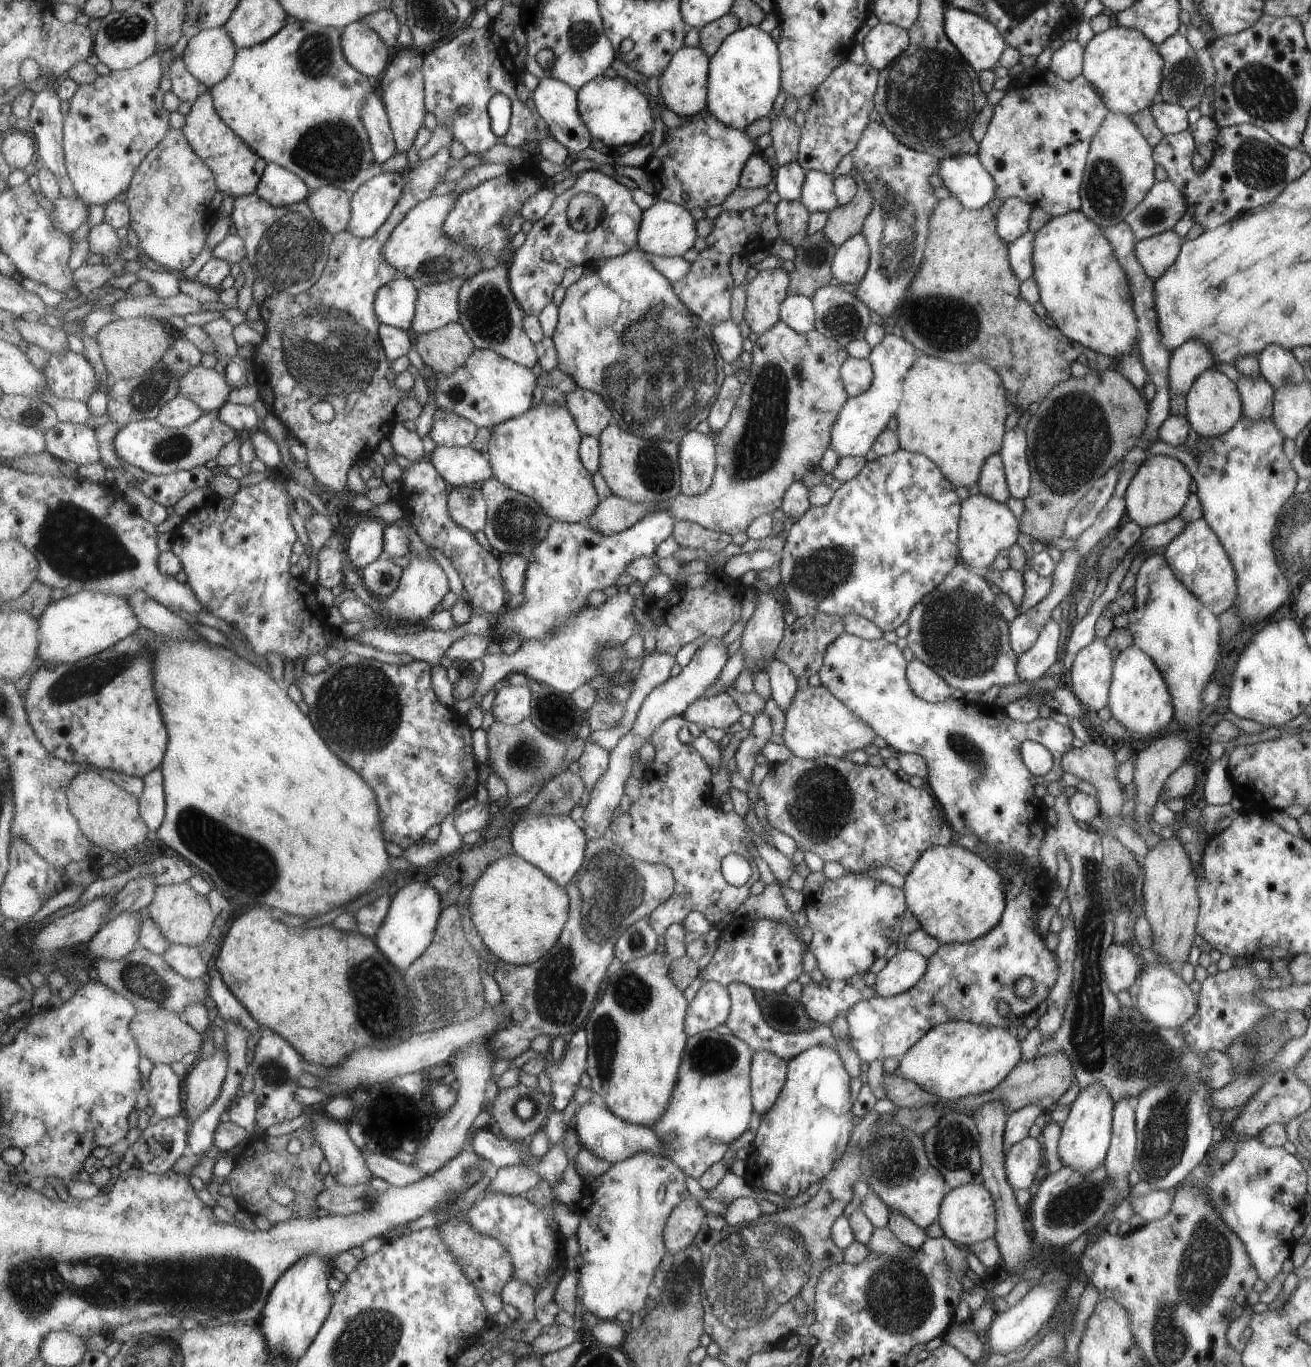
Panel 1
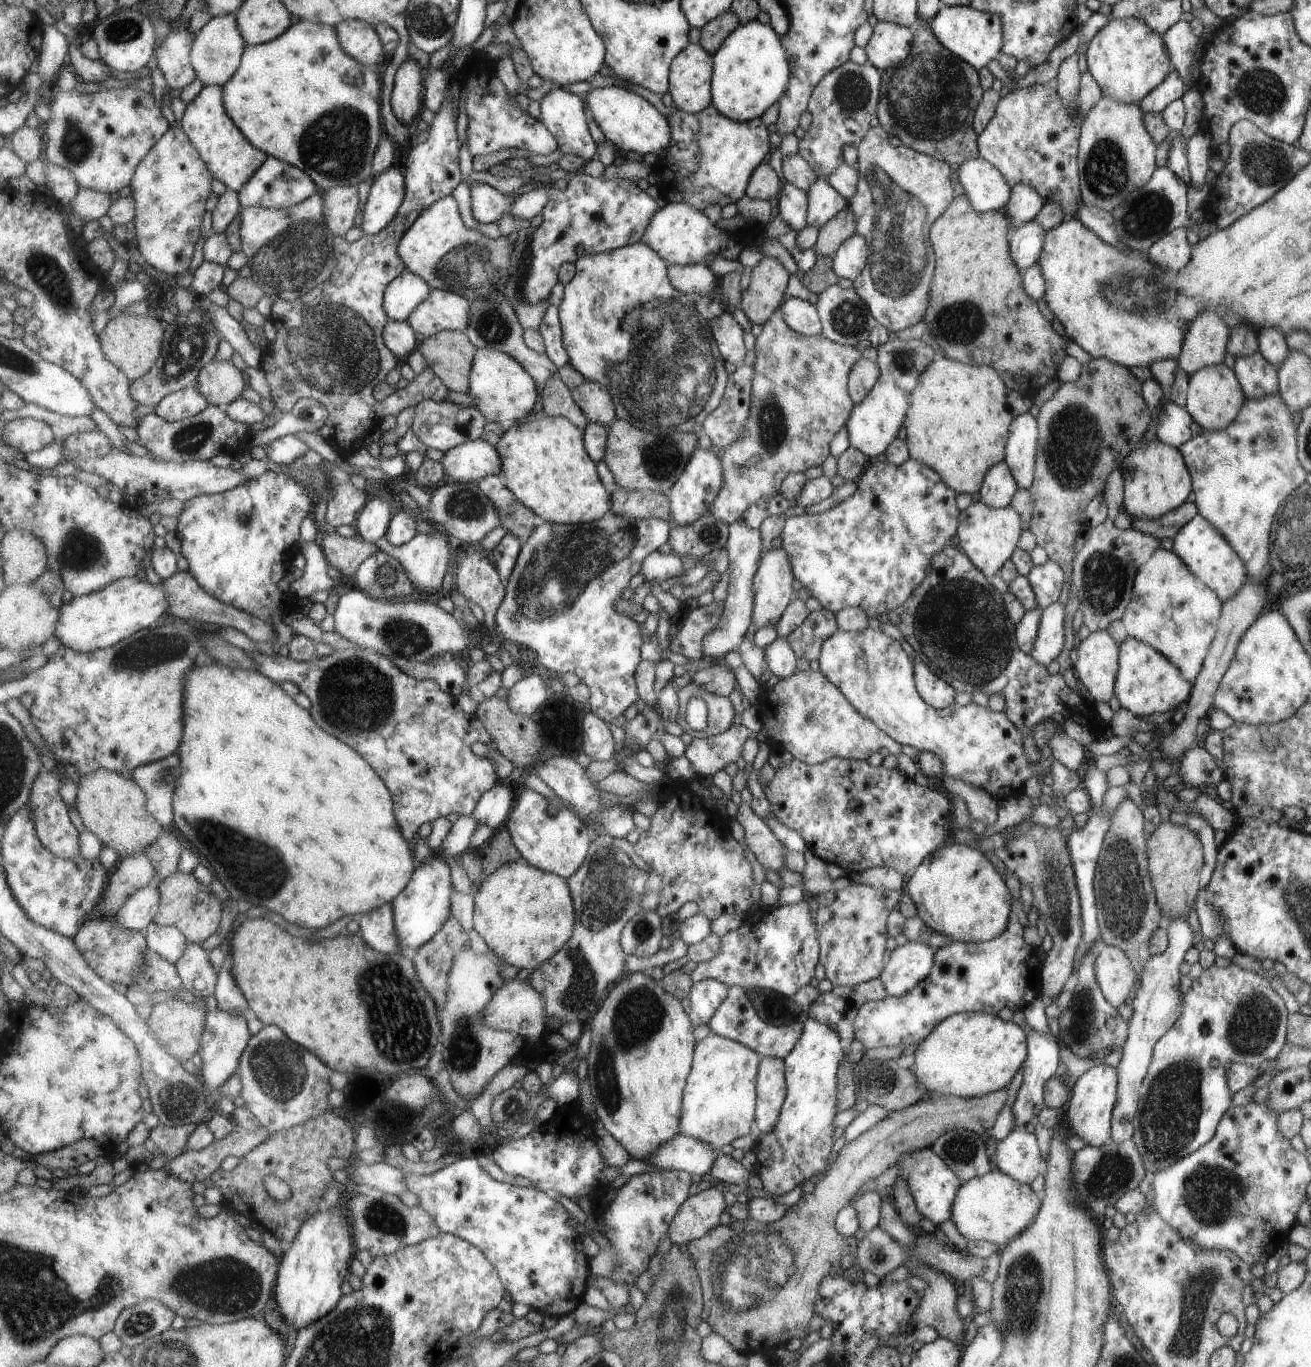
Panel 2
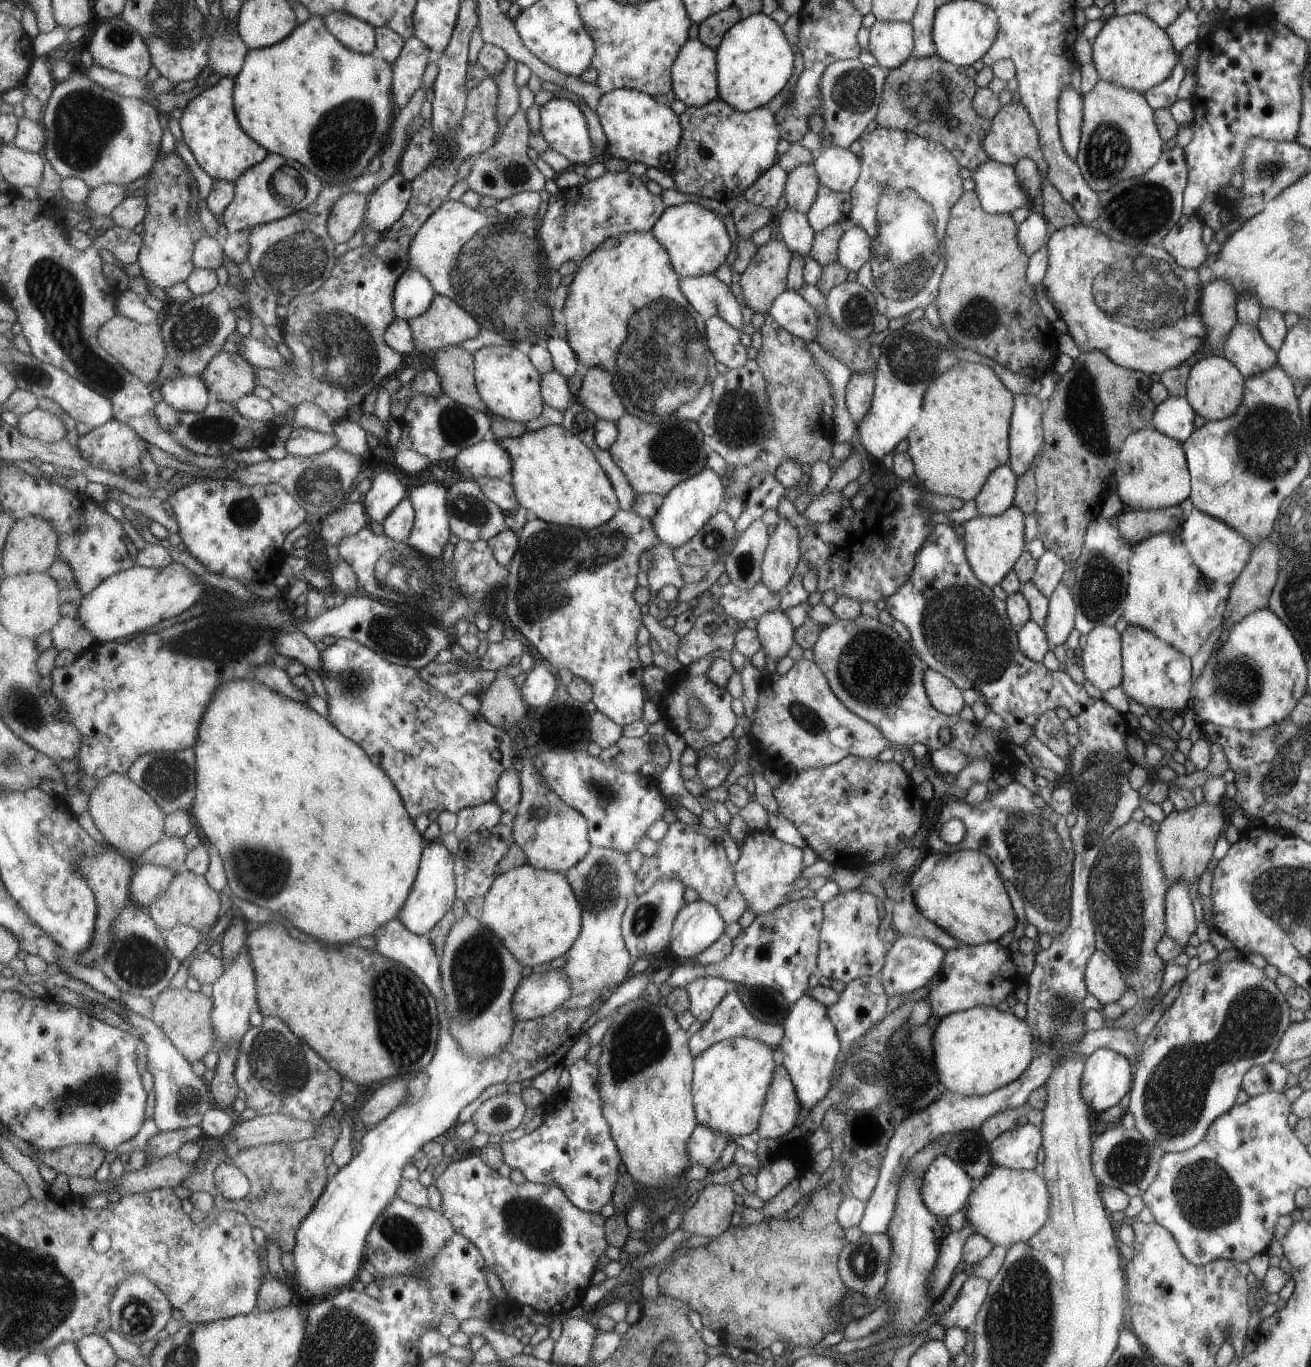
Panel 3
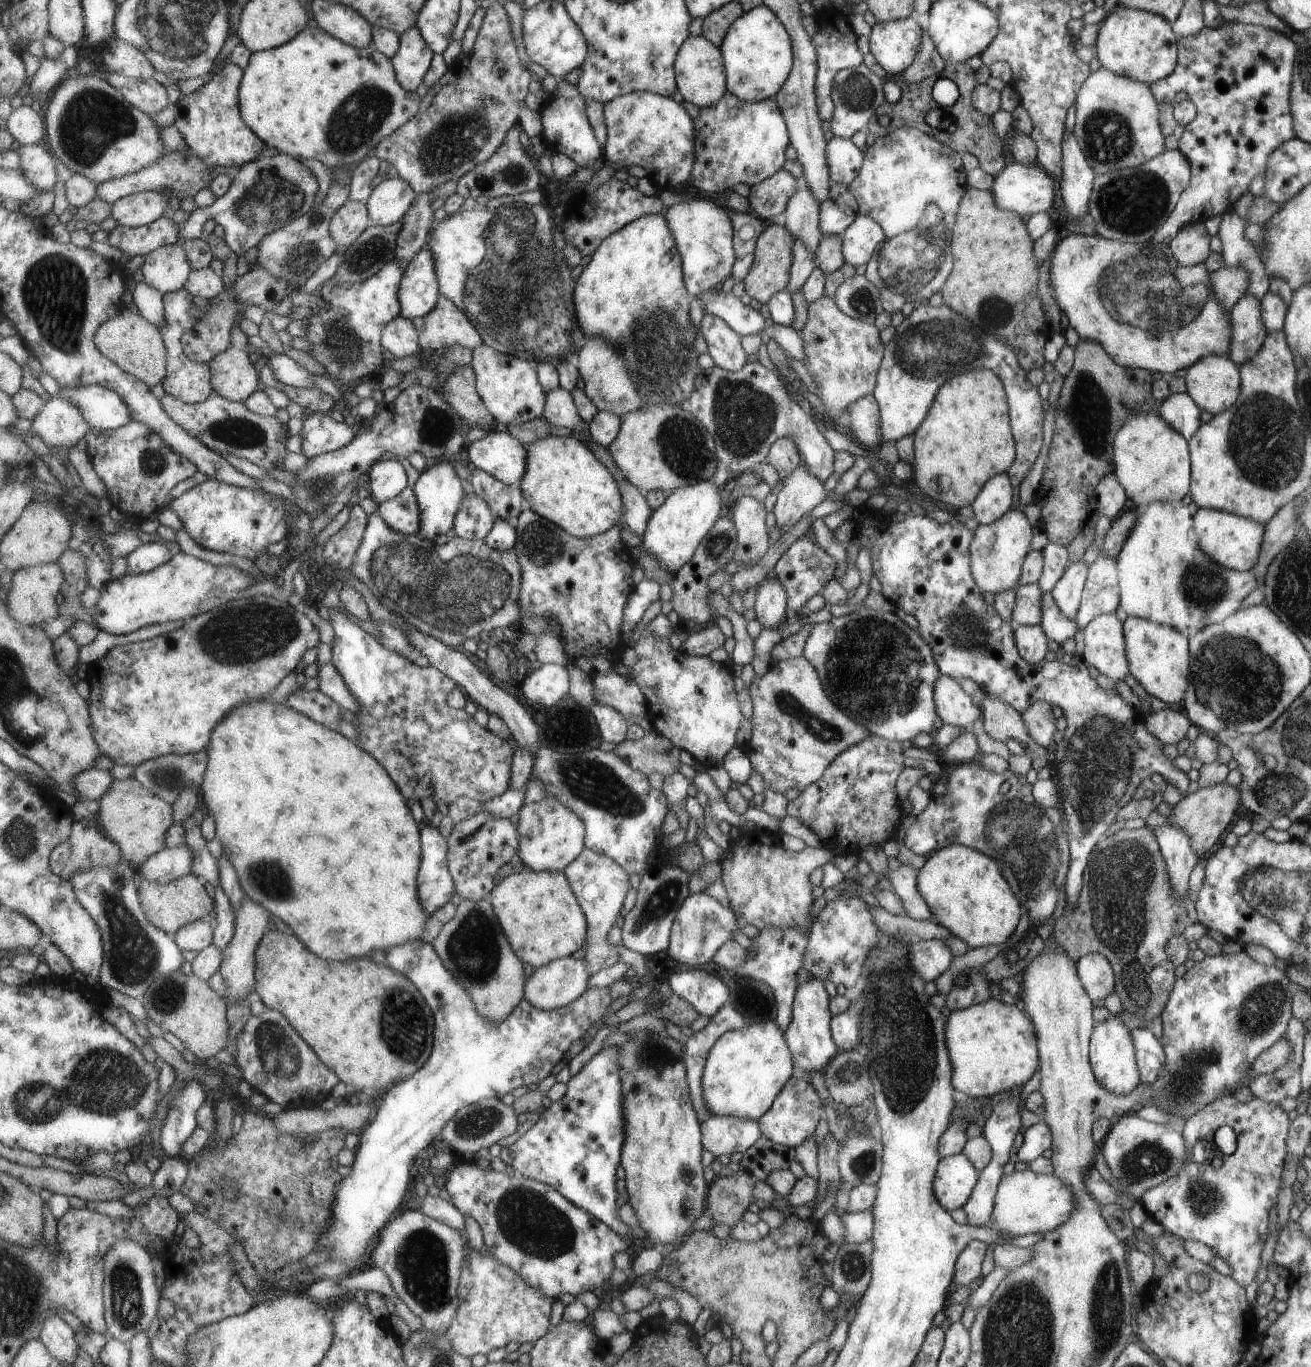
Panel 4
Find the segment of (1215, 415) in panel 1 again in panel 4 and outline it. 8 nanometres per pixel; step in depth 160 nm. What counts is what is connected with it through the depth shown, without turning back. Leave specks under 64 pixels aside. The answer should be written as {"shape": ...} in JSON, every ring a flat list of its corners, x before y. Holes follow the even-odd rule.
{"shape":[[1210,354,1198,358,1186,368,1186,393,1200,410,1212,415,1227,410,1241,392,1238,366,1223,355]]}

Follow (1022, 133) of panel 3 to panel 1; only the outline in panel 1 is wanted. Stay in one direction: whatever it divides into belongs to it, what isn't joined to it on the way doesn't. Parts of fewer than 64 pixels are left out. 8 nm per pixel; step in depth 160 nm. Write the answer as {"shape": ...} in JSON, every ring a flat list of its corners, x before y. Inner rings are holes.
{"shape":[[1020,56,1018,64,1024,70,1010,79,1003,96,992,106,991,118,975,155,993,176,995,198,1005,200,1015,197,1032,207,1041,207,1050,217,1054,217,1080,209,1082,177,1090,142,1109,111,1097,90,1082,74,1065,82,1047,69,1037,70,1034,66,1036,61,1035,57]]}

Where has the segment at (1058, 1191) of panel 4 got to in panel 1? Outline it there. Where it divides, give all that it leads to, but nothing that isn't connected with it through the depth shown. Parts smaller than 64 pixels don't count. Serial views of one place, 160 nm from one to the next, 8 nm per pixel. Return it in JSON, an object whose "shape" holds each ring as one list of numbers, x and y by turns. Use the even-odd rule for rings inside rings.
{"shape":[[965,1184,951,1189,950,1193,946,1194,938,1218,944,1237,957,1244,969,1246,995,1236,998,1210,987,1187,983,1184]]}

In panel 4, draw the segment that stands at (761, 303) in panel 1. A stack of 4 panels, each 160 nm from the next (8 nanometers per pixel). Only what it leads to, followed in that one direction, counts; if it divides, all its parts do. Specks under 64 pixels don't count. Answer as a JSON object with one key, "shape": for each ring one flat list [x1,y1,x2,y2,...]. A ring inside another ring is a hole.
{"shape":[[770,222,765,223,764,231,759,234,754,244,753,262,744,276,745,299,755,306,766,303,778,291,786,288,790,266,793,262,794,238,785,227]]}

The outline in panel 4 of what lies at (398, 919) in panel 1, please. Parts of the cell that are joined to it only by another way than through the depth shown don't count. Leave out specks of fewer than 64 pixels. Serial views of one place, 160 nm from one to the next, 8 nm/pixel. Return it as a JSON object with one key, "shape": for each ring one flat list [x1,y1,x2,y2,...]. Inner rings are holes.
{"shape":[[428,822,422,824,422,865,419,871,419,898,431,916,456,892,454,875,448,865,448,838]]}

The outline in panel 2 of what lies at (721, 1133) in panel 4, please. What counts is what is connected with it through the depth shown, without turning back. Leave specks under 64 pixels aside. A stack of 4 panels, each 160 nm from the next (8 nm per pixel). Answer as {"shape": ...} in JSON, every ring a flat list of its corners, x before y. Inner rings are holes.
{"shape":[[679,1133,662,1147,655,1149,648,1160,643,1161,649,1162,661,1171,685,1171,698,1178,711,1168,717,1154,719,1152,715,1152,707,1143]]}

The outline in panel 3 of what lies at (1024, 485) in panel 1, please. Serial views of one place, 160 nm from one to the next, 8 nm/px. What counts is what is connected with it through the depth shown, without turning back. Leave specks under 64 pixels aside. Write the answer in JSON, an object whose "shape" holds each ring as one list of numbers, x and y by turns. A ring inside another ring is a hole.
{"shape":[[1015,395,1014,396,1014,408,1013,416,1010,418,1010,434,1009,434,1009,453,1010,458,1006,462,1007,466,1013,471,1016,477,1023,476,1031,466,1033,458,1035,458,1035,452,1039,450,1041,446,1041,401,1035,396,1030,395]]}

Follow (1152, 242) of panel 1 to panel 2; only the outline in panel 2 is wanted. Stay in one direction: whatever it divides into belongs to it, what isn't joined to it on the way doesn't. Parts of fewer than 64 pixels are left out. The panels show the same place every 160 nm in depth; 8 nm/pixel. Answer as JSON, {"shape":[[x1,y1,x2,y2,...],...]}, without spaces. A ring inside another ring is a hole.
{"shape":[[1179,227,1159,238,1159,241,1146,251,1149,262,1168,272,1179,272,1191,258,1192,246,1187,242,1187,231,1187,227]]}

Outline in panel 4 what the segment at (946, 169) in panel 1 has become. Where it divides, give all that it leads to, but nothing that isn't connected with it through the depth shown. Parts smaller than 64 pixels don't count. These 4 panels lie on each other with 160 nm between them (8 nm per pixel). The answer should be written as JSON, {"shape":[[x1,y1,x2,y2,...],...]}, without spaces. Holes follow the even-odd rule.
{"shape":[[1013,161,1007,164,1001,172,994,175,992,186,988,188,994,196,994,205,1019,216,1031,216,1033,213,1051,211,1053,202,1053,178,1039,165,1025,165]]}

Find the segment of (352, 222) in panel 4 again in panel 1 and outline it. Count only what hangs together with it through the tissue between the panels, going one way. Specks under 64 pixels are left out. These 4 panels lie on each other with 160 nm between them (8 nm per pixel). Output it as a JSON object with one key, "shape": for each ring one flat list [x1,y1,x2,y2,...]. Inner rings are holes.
{"shape":[[335,186,319,188,306,202,334,236,347,231,353,218,353,194]]}

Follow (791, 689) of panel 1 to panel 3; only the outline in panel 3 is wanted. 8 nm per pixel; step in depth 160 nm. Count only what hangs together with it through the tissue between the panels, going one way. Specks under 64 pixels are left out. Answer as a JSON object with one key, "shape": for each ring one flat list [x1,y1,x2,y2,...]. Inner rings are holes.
{"shape":[[782,610,765,611,757,618,755,632,758,634,759,644,764,655,775,661,785,656,785,652,794,643,793,629,789,619]]}

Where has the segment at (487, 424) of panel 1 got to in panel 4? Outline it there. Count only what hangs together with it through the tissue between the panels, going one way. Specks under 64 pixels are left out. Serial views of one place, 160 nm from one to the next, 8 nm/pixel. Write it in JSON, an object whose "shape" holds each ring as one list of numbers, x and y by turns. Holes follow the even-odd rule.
{"shape":[[483,344,474,350,471,365,477,375,479,394,498,422,509,426,544,416,548,393,540,381,535,363]]}

